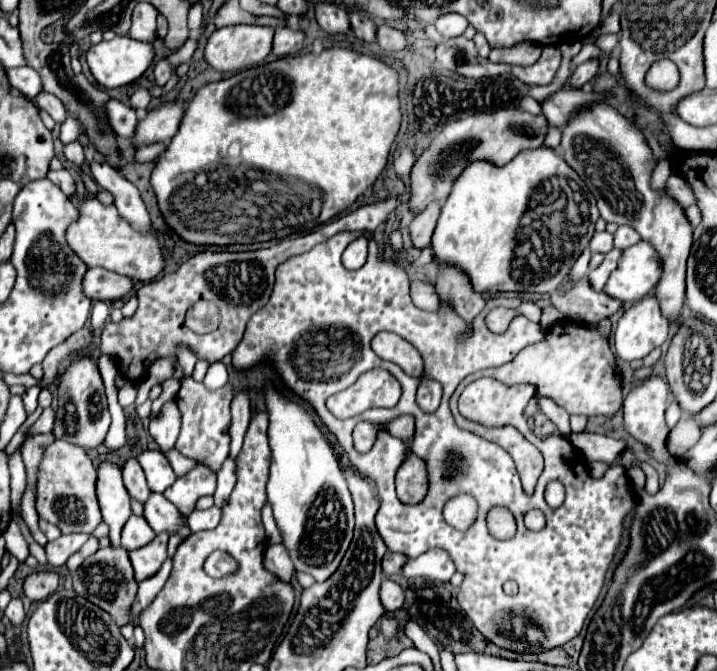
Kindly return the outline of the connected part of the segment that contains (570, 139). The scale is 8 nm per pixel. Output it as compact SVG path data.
M594 104L570 120L564 128L562 150L566 164L584 180L596 198L600 218L616 224L630 224L650 242L662 260L662 276L654 288L654 298L660 304L668 322L678 322L686 302L686 260L692 244L692 226L688 224L682 208L664 194L650 188L654 170L652 152L646 148L642 134L610 104Z

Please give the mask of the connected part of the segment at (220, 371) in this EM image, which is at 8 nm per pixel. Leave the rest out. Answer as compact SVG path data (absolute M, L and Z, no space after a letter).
M214 362L204 378L204 384L206 388L210 390L216 390L216 388L222 388L224 384L228 382L228 368L222 364L222 362Z

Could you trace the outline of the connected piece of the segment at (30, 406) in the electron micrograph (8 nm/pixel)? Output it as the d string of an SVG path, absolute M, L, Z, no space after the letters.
M28 388L24 394L22 394L22 400L24 400L24 406L26 406L26 412L32 414L38 406L38 394L40 394L40 388Z

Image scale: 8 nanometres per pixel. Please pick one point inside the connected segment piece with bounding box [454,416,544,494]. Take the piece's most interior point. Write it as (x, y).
(528, 461)

